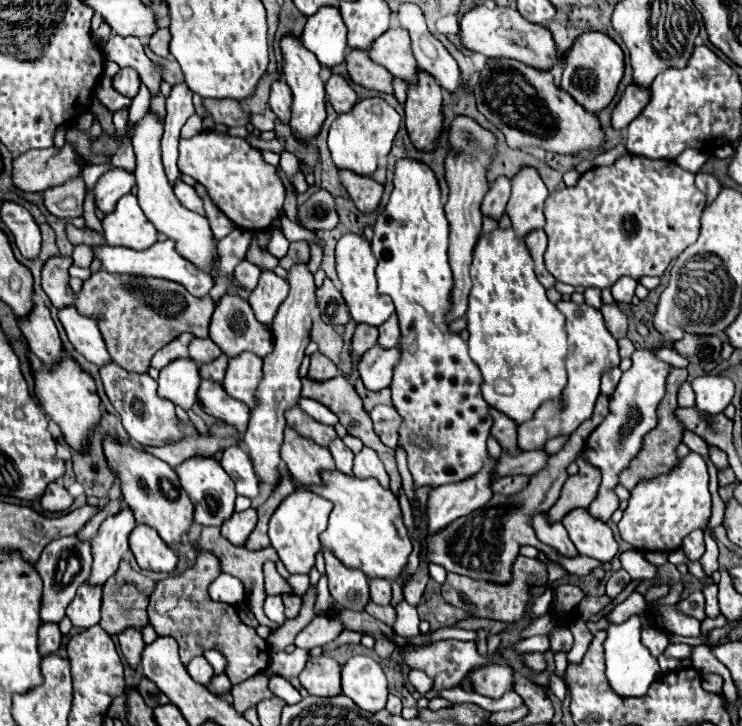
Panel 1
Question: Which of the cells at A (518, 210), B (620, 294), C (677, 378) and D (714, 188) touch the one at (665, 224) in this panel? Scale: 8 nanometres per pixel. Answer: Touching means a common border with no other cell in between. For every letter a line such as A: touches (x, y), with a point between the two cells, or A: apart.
A: touches (543, 211)
B: touches (624, 276)
C: apart
D: touches (699, 188)

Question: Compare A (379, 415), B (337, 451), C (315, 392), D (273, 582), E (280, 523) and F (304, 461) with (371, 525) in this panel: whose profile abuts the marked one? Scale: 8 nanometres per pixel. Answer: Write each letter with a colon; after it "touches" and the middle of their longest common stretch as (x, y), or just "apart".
A: apart
B: touches (343, 472)
C: touches (392, 492)
D: apart
E: touches (328, 514)
F: touches (321, 478)

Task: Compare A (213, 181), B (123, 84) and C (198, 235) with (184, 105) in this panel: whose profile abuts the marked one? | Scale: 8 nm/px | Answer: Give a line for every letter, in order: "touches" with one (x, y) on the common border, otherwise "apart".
A: touches (179, 156)
B: apart
C: touches (161, 155)

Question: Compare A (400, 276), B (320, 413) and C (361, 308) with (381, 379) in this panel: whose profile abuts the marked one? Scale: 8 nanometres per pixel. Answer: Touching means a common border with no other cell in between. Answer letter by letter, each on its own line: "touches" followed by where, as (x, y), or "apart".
A: touches (393, 366)
B: apart
C: apart

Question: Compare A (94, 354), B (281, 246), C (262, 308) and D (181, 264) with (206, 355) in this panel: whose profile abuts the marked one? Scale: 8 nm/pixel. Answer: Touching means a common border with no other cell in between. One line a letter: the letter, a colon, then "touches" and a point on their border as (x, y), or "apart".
A: apart
B: apart
C: apart
D: apart

